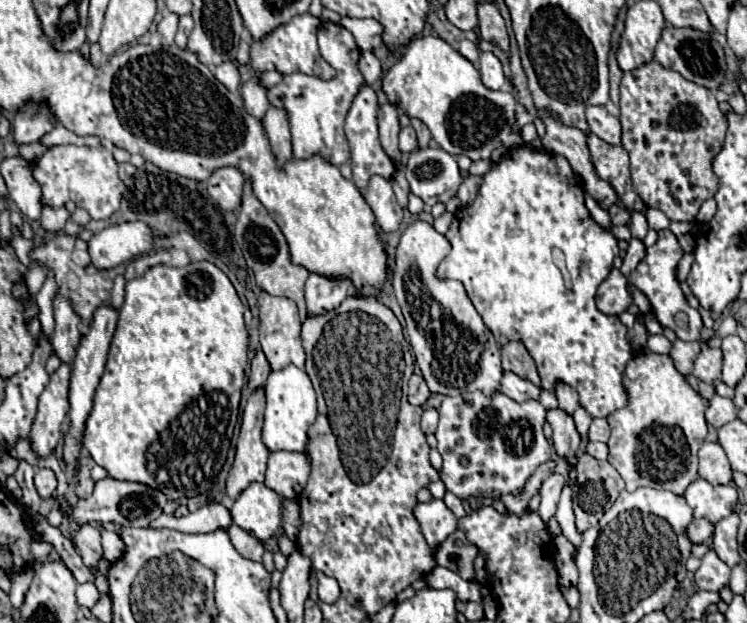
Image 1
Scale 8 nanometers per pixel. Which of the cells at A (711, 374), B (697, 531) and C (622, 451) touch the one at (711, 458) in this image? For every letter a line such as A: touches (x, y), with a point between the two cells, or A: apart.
A: apart
B: apart
C: touches (698, 459)

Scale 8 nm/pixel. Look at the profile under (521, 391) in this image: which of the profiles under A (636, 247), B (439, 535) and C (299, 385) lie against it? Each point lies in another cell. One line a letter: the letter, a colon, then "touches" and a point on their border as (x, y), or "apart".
A: apart
B: apart
C: apart

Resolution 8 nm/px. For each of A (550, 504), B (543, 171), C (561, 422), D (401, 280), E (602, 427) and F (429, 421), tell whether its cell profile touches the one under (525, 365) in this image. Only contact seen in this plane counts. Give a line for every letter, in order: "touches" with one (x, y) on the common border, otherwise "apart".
A: apart
B: touches (528, 353)
C: apart
D: touches (501, 360)
E: apart
F: apart

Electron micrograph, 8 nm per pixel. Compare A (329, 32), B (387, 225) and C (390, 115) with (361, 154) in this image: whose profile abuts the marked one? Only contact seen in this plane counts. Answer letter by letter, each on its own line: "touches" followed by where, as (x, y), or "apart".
A: touches (344, 122)
B: touches (373, 175)
C: touches (380, 142)

